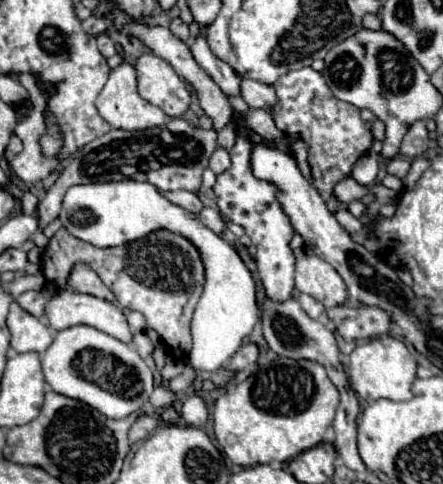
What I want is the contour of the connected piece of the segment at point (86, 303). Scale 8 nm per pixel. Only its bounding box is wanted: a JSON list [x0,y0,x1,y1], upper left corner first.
[46,291,132,343]

